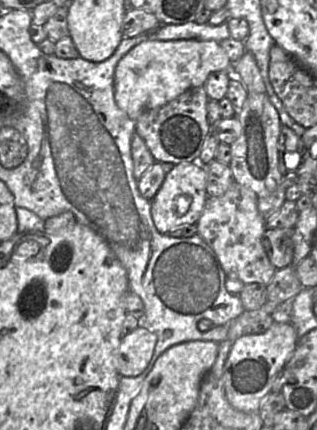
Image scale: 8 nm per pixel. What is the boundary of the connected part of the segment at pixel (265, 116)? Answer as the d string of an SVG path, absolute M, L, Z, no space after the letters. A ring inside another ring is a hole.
M265 92L249 93L241 111L234 116L240 123L240 133L230 145L229 167L233 180L255 192L258 198L267 197L276 190L284 178L278 167L278 140L282 129L279 114Z

